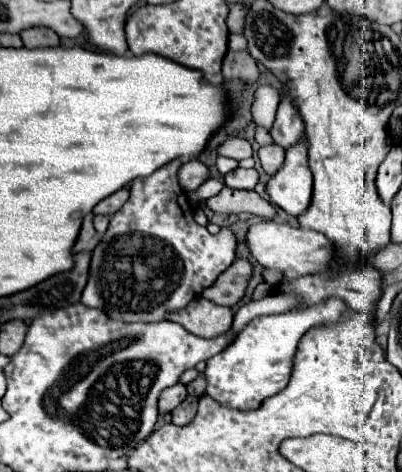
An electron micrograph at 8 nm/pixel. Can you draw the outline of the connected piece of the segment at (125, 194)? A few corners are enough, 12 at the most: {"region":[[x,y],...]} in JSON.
{"region":[[127,188],[101,200],[93,214],[113,216],[129,198]]}

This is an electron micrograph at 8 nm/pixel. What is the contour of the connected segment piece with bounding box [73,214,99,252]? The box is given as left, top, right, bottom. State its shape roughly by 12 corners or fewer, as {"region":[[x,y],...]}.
{"region":[[85,216],[73,252],[93,250],[99,238],[91,218]]}

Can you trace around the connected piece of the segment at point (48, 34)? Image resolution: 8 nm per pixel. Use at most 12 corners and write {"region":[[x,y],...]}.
{"region":[[47,28],[21,32],[25,48],[55,48],[59,36]]}

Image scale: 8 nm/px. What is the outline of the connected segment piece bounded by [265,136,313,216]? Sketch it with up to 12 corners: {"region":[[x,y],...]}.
{"region":[[307,138],[287,148],[265,190],[273,204],[299,216],[311,200]]}

